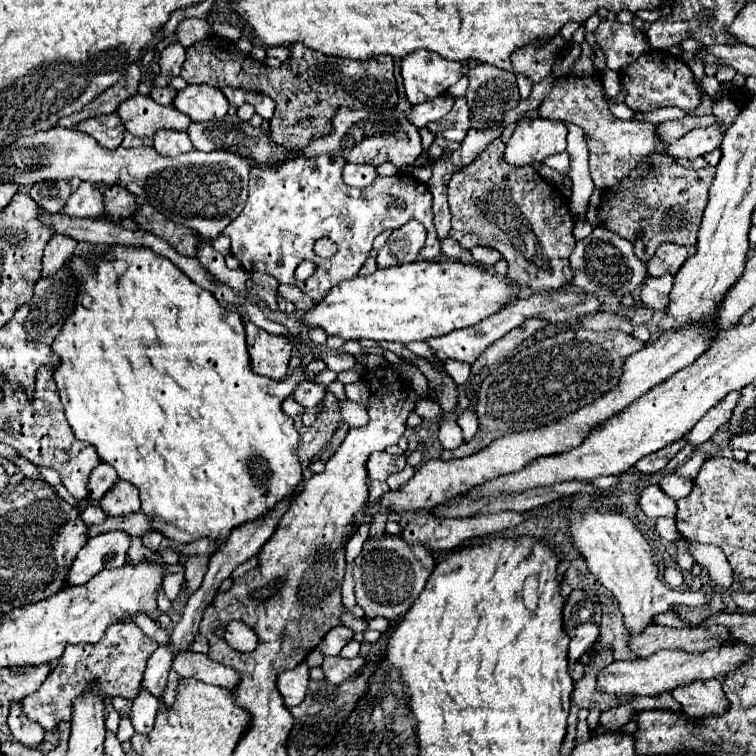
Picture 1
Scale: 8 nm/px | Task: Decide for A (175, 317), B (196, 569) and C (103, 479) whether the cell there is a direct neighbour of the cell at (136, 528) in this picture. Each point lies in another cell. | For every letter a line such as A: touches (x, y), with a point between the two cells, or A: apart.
A: touches (148, 518)
B: apart
C: apart

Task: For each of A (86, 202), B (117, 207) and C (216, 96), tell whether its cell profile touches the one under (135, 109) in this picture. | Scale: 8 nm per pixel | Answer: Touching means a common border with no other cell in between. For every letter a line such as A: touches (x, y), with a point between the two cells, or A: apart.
A: apart
B: apart
C: touches (182, 112)

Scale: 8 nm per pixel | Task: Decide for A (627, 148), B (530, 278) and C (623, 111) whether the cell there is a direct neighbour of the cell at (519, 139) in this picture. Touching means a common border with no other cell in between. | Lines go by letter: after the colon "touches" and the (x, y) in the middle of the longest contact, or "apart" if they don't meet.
A: touches (552, 120)
B: touches (510, 163)
C: apart

